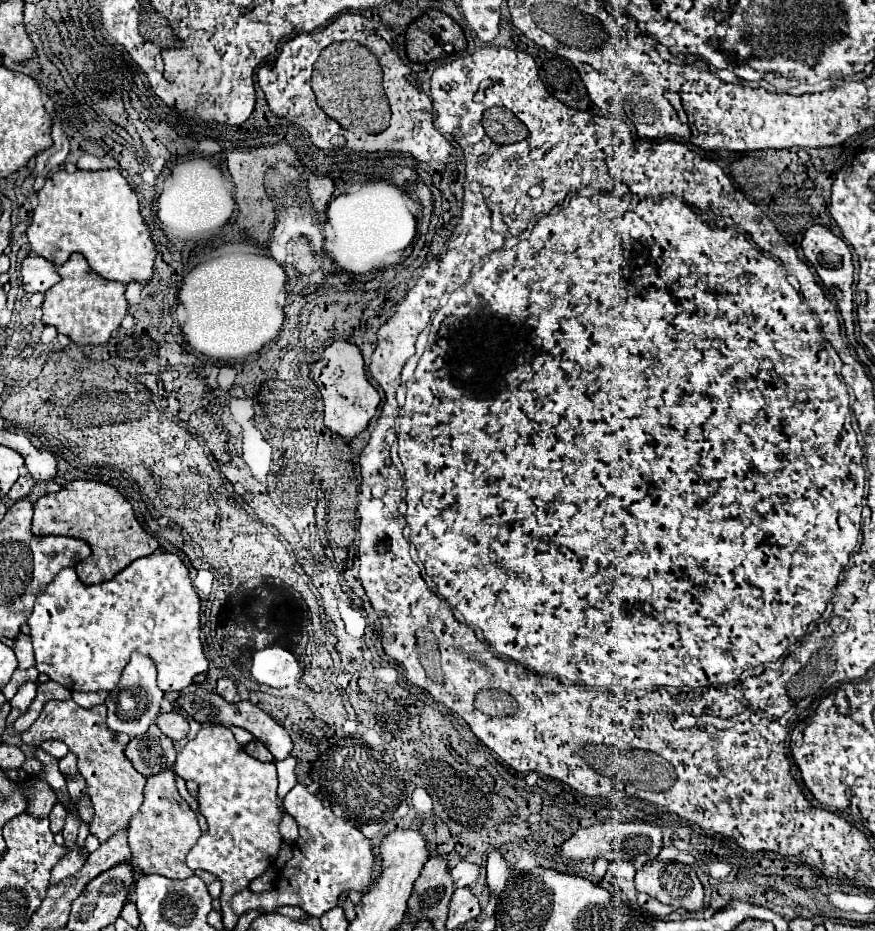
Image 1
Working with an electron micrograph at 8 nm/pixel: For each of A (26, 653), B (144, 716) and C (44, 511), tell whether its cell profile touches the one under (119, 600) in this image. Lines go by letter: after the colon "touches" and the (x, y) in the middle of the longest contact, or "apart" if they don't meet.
A: touches (33, 649)
B: touches (129, 661)
C: touches (114, 575)

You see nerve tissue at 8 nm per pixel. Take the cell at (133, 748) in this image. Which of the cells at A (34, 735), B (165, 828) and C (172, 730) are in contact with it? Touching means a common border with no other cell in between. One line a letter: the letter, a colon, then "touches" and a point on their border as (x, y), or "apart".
A: touches (131, 762)
B: touches (160, 771)
C: touches (164, 733)

